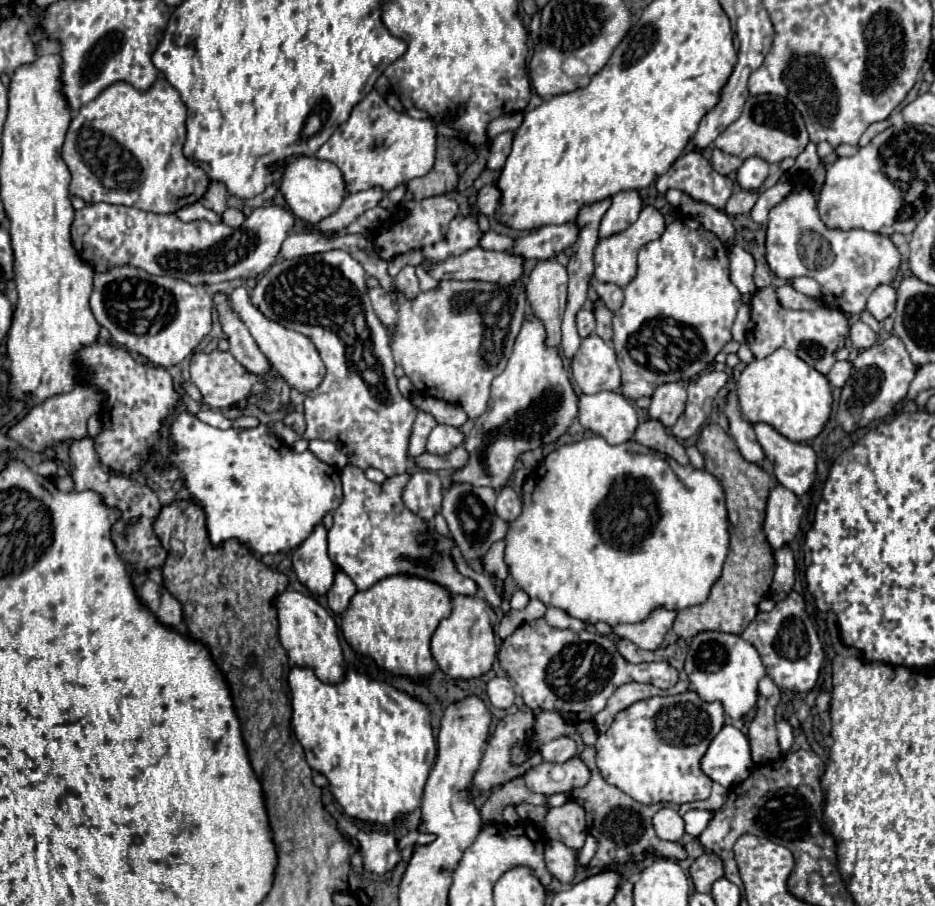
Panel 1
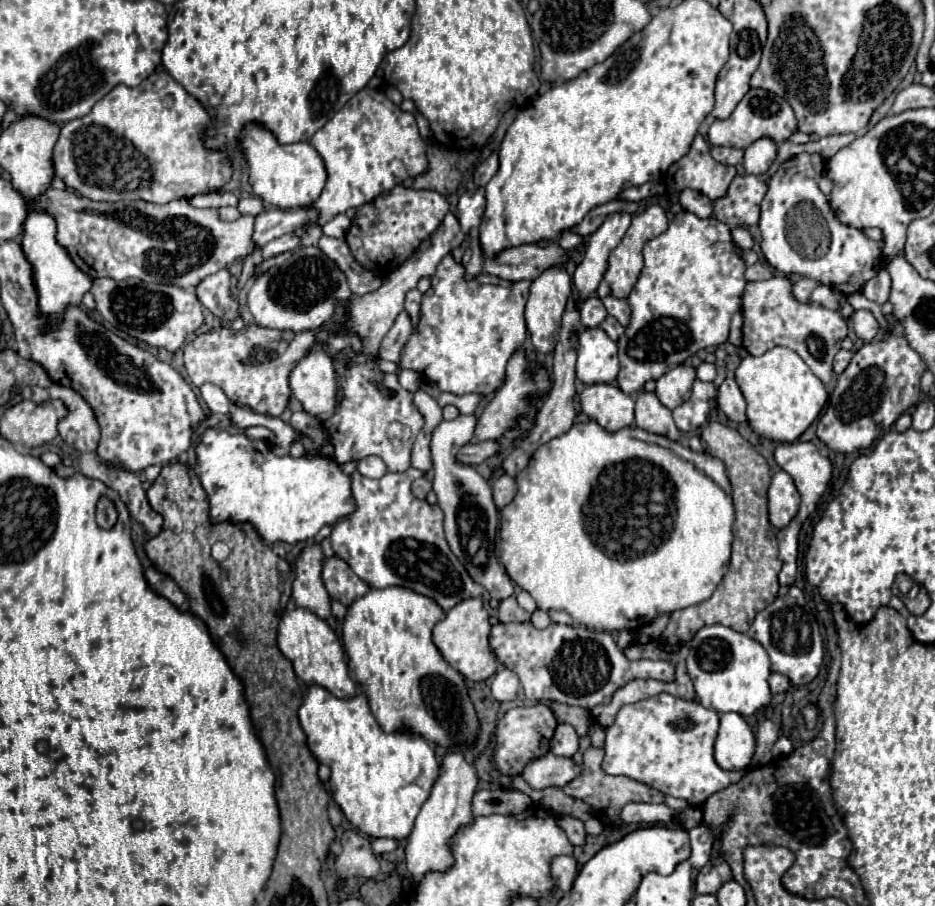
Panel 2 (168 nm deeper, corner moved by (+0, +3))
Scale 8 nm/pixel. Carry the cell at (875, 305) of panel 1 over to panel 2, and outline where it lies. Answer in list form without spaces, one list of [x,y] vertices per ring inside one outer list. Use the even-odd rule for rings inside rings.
[[[882,269],[874,279],[870,279],[870,281],[864,285],[864,291],[862,291],[862,293],[864,293],[870,301],[874,301],[874,303],[878,303],[878,305],[884,305],[884,303],[888,301],[888,297],[890,297],[890,287],[892,287],[892,279],[890,279],[888,271]]]

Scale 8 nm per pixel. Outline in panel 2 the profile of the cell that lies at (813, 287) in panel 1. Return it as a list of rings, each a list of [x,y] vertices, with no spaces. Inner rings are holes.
[[[818,285],[812,291],[812,301],[818,305],[824,305],[828,309],[840,309],[840,303],[844,301],[844,297],[840,293],[832,291],[832,287],[828,287],[828,285]]]

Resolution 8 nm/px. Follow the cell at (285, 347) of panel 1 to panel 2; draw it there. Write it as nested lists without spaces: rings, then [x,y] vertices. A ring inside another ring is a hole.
[[[320,347],[310,349],[302,355],[302,359],[294,365],[294,369],[290,371],[290,389],[294,393],[294,397],[302,403],[304,411],[308,411],[310,415],[316,415],[320,419],[320,415],[332,415],[332,403],[336,403],[336,379],[334,379],[334,367],[328,355],[324,355],[324,351]]]

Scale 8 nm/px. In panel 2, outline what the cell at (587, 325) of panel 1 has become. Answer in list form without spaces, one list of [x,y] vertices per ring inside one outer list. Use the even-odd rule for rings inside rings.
[[[588,297],[580,307],[580,315],[582,315],[584,327],[598,327],[606,319],[608,313],[598,297]]]

